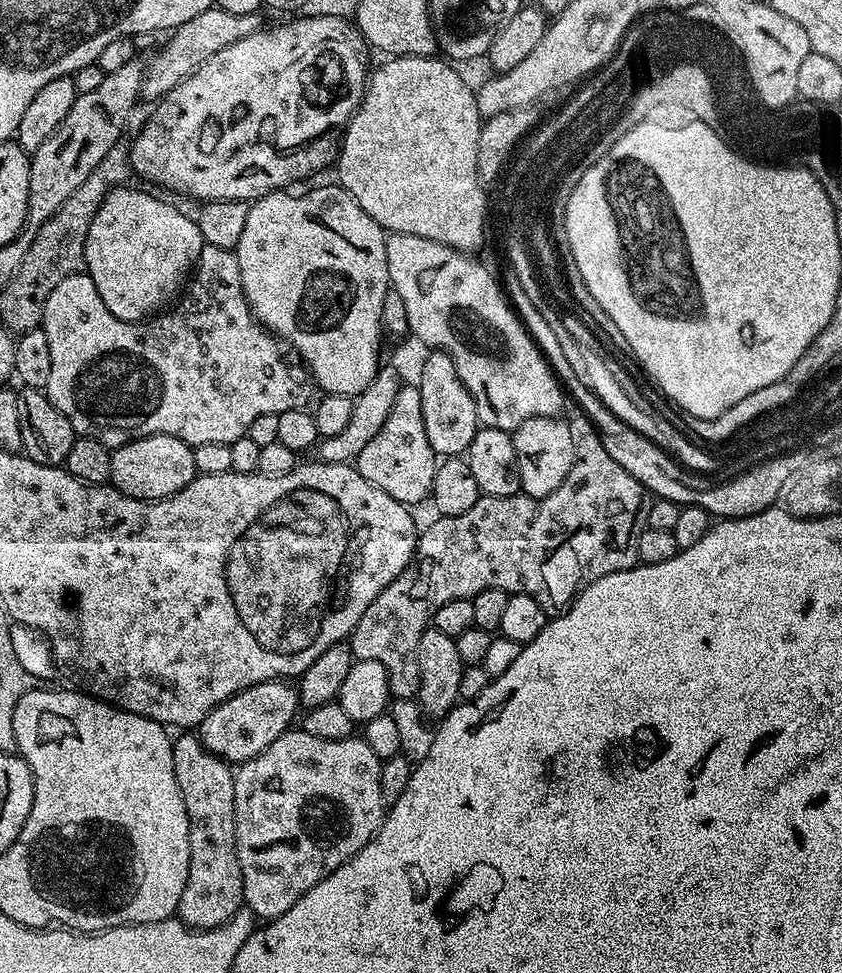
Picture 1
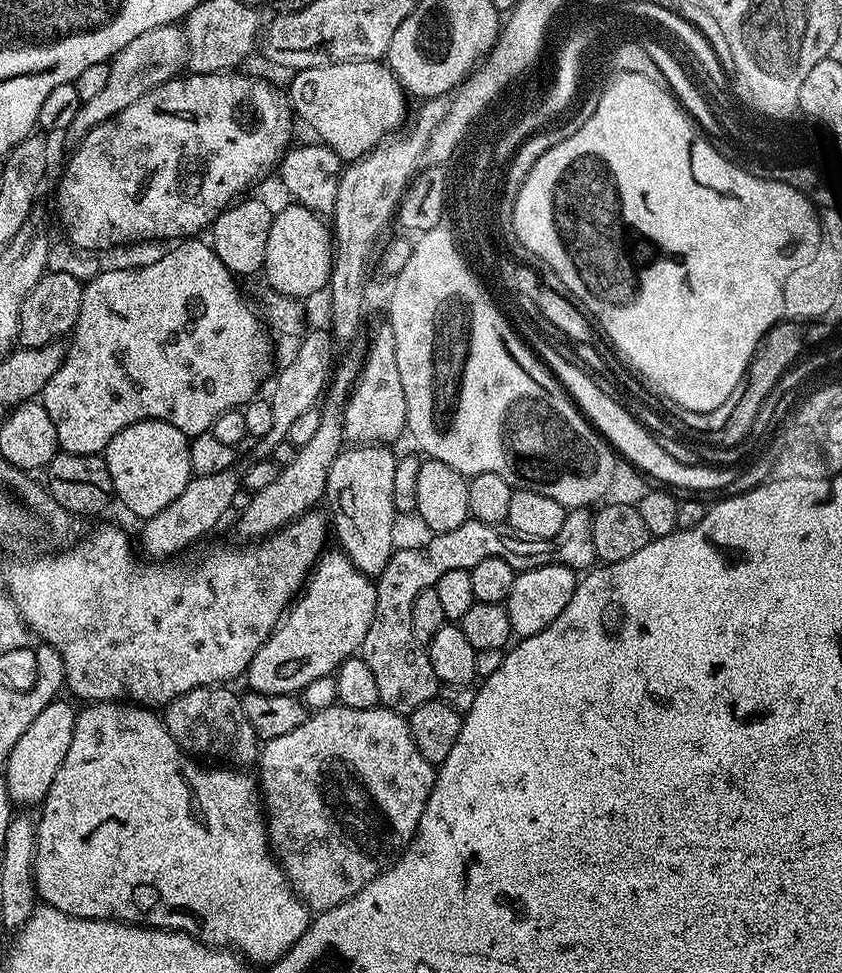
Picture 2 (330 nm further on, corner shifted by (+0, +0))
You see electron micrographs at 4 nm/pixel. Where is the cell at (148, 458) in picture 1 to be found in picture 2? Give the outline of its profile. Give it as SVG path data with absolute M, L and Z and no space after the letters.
M143 420L126 426L126 430L119 432L102 453L110 470L115 499L121 500L139 518L166 510L166 506L186 490L194 475L190 466L189 443L189 437L184 436L182 430L161 420Z

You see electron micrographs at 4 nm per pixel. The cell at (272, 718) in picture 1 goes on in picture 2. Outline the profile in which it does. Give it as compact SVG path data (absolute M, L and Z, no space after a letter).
M343 550L325 551L317 560L315 568L308 574L302 591L294 603L284 613L276 629L266 638L264 645L257 650L254 658L248 663L246 673L247 687L262 694L293 694L303 693L310 682L318 682L318 678L333 675L340 665L353 659L359 653L362 642L366 638L366 630L370 630L370 622L374 618L376 605L376 585L369 577L361 574L350 562Z

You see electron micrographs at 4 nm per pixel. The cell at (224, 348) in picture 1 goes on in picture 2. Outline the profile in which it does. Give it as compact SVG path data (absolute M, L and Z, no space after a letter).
M185 238L173 243L165 256L144 264L141 268L108 268L96 273L91 280L84 284L82 290L82 306L78 310L78 322L70 333L70 341L64 353L62 366L58 366L58 374L46 382L42 393L42 403L46 414L50 414L50 422L54 422L54 430L58 430L58 442L65 452L95 456L103 453L112 439L126 426L137 424L143 420L161 420L178 430L186 437L200 436L204 432L211 432L214 422L222 418L222 414L243 409L249 400L257 395L260 383L273 371L272 368L272 340L269 329L260 319L257 309L244 301L240 293L237 277L218 258L211 243L200 238Z

